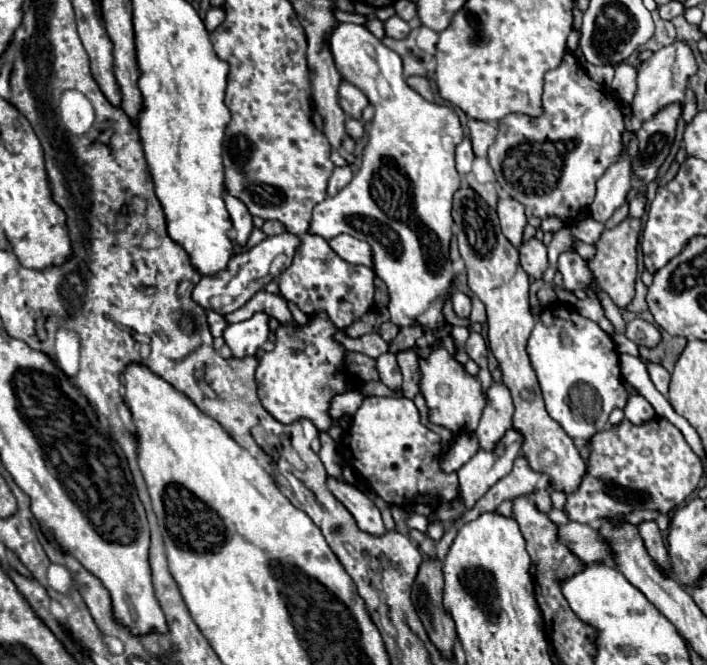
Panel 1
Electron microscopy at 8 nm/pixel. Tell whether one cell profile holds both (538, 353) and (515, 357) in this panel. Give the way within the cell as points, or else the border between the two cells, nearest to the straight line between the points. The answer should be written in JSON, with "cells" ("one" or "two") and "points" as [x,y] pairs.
{"cells":"two","points":[[536,318],[536,325],[530,334],[526,352],[529,354],[530,364],[533,365],[534,372],[537,374],[545,407],[549,415],[564,429]]}

